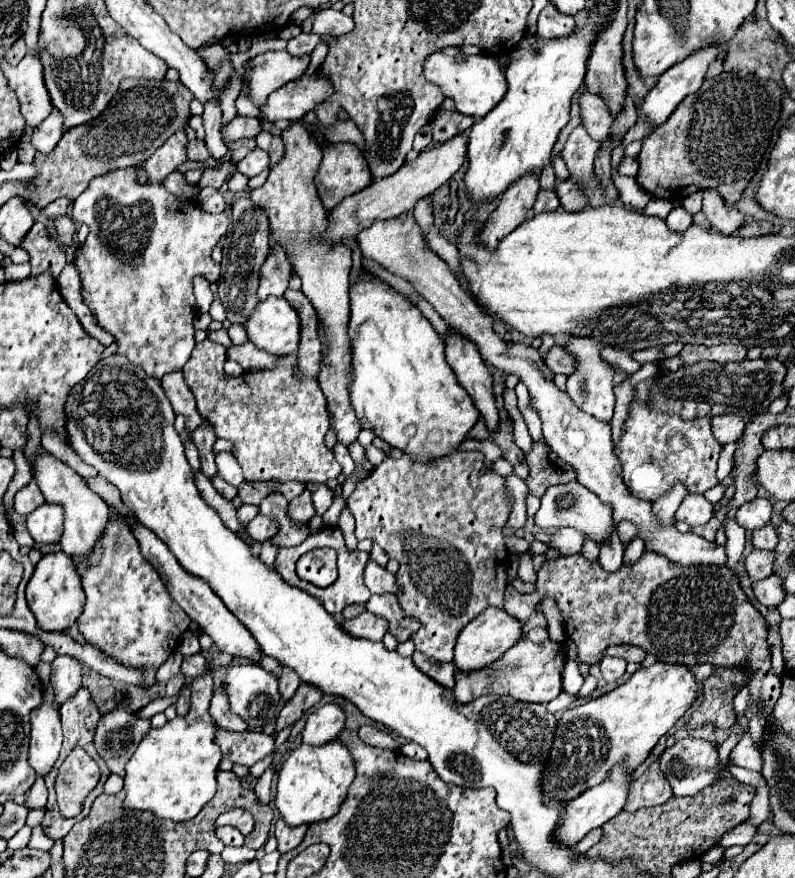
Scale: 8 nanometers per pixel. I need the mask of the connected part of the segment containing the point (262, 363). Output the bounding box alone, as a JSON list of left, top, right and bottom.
[227,341,281,371]

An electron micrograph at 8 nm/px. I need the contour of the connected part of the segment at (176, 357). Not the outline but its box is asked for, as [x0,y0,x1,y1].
[73,129,229,379]

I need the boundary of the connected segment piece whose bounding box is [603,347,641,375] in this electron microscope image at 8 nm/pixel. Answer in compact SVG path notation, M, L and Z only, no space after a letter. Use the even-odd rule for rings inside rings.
M605 347L605 351L603 351L603 359L607 359L609 363L613 363L613 365L617 365L623 373L627 373L627 375L633 375L635 371L639 371L641 369L641 365L637 363L637 361L633 361L631 359L631 355L627 353L627 351L623 351L623 349L615 349L615 347Z

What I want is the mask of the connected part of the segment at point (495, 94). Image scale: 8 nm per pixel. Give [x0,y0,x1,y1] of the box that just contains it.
[425,47,507,119]

